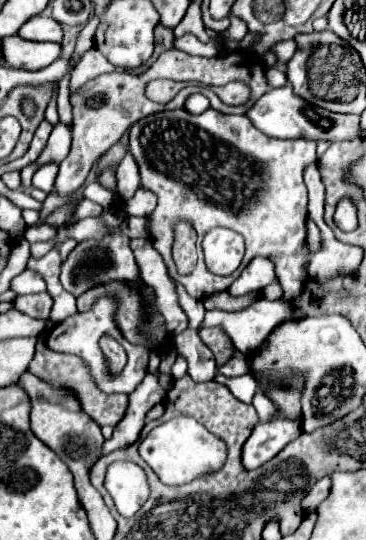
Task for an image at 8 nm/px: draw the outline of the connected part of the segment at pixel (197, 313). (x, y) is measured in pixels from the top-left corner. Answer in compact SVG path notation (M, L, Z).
M180 292L180 306L184 308L188 320L190 320L190 328L198 328L198 324L204 320L204 306L200 300L190 298L186 292Z

